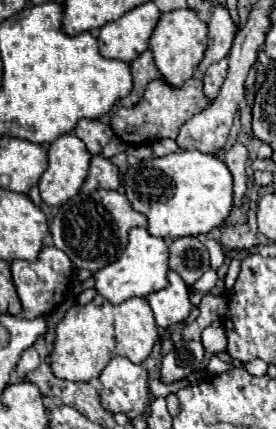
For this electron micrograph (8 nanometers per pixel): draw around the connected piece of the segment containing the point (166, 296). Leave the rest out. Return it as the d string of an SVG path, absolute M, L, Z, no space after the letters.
M168 272L168 288L152 292L146 296L154 316L156 316L156 324L160 328L168 328L174 322L182 322L190 316L192 304L188 300L190 290L188 286L182 282L182 278L176 272Z

